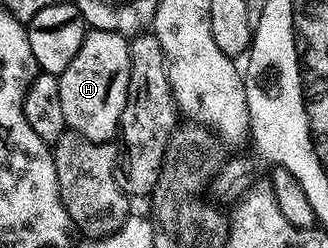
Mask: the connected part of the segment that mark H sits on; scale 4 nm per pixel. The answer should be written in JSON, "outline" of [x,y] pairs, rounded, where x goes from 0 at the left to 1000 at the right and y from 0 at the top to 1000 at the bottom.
{"outline":[[[265,117],[232,226],[177,302],[183,419],[195,431],[204,512],[284,573],[338,569],[363,536],[366,468],[387,411],[393,302],[396,177],[387,141]]]}

